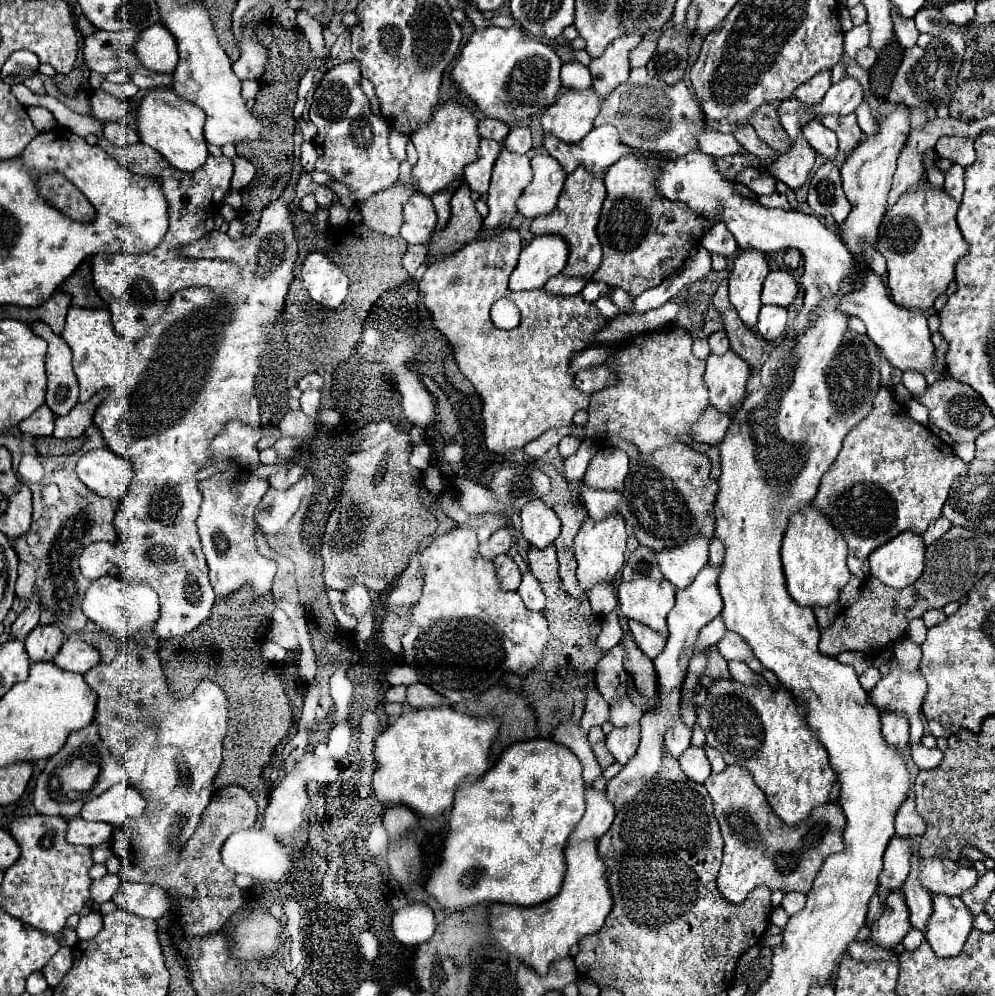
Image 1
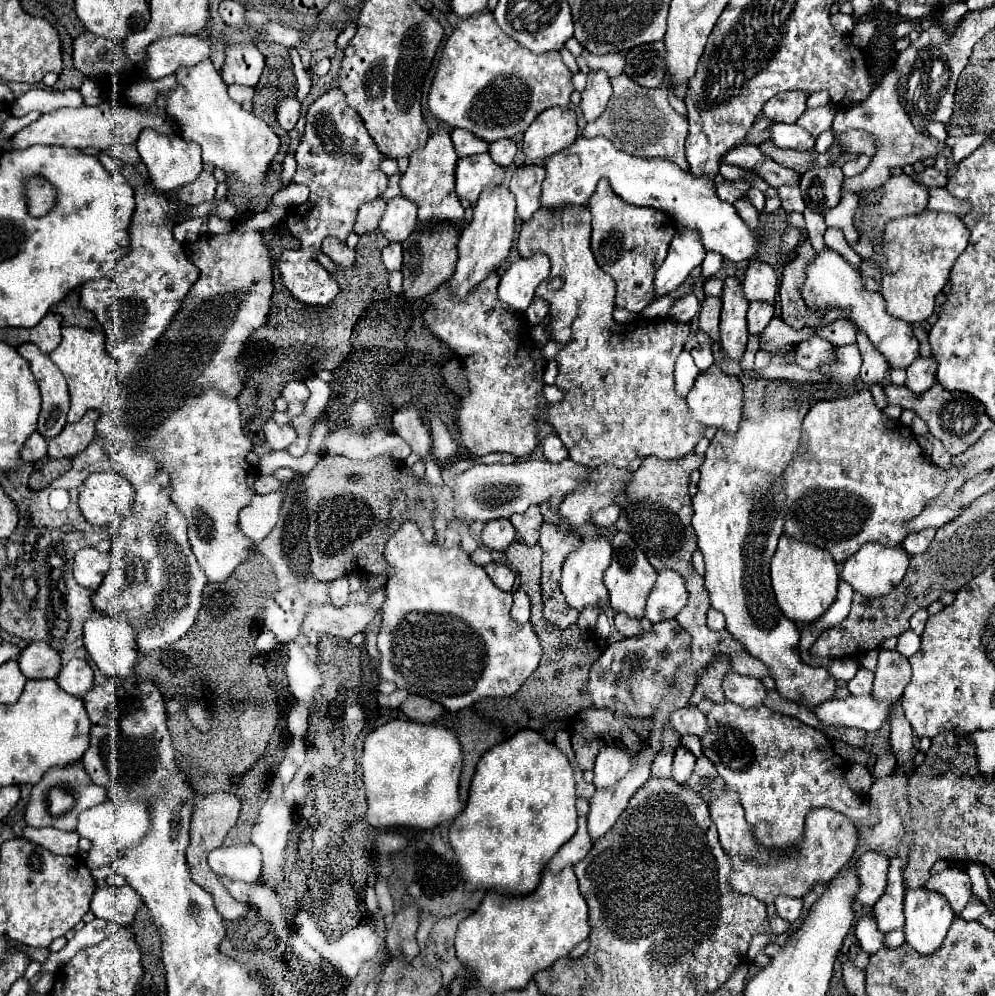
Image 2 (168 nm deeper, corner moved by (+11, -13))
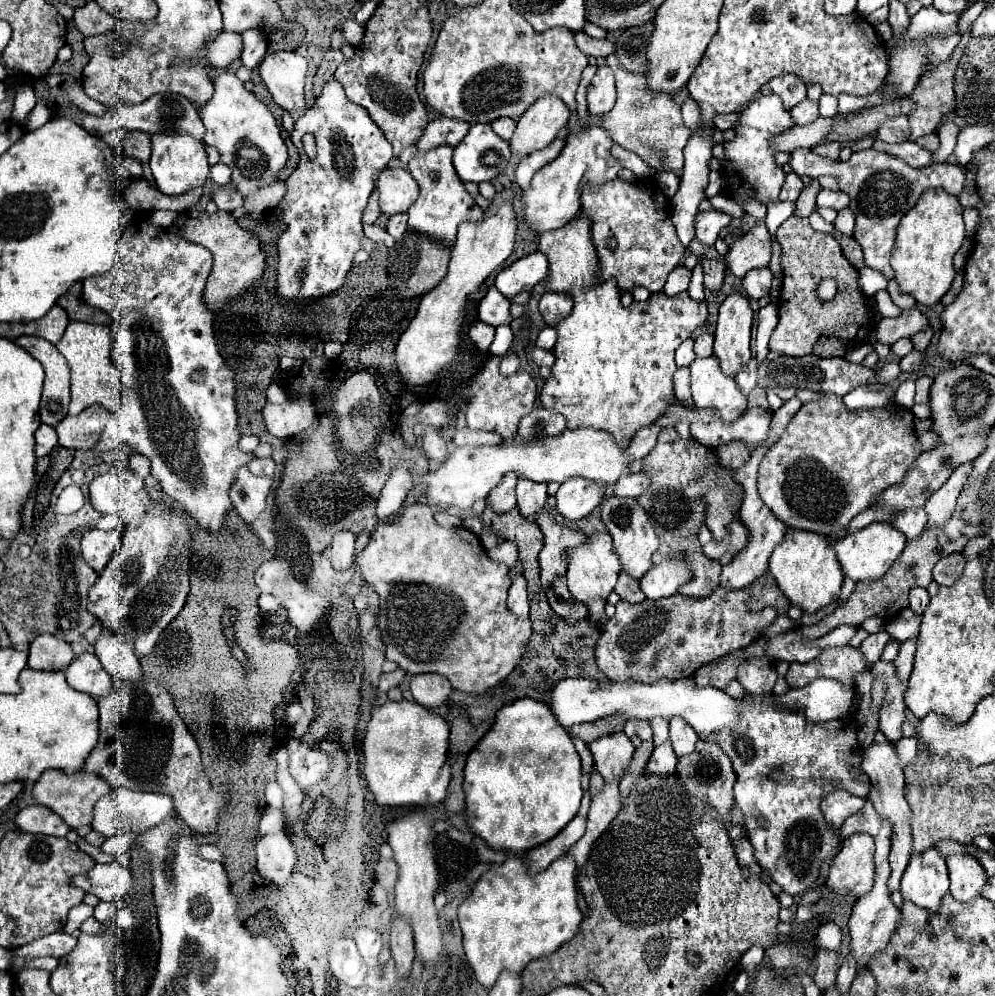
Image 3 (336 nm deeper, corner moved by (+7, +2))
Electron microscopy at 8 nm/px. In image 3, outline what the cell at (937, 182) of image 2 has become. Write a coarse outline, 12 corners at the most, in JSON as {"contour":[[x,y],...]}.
{"contour":[[874,139],[874,149],[900,157],[912,167],[932,163],[932,153],[916,145],[884,143]]}

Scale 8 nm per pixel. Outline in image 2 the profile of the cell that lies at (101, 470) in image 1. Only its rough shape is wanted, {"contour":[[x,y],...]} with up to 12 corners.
{"contour":[[94,472],[78,506],[90,524],[120,522],[134,500],[118,472]]}

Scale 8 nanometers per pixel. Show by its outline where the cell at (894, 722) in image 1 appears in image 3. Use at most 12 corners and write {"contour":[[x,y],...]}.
{"contour":[[872,743],[862,769],[874,809],[892,823],[890,891],[912,853],[910,805],[894,747]]}

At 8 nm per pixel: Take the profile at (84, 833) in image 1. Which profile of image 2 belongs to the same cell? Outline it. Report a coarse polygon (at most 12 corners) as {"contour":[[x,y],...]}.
{"contour":[[24,828],[24,838],[52,854],[78,854],[76,832]]}

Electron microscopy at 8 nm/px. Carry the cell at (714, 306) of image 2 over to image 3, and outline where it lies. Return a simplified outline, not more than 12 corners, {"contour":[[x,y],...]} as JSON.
{"contour":[[698,257],[704,285],[718,291],[726,265],[718,259]]}

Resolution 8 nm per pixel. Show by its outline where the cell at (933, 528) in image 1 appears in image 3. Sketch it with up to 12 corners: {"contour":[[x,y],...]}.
{"contour":[[898,511],[892,525],[916,539],[926,525],[926,511]]}

